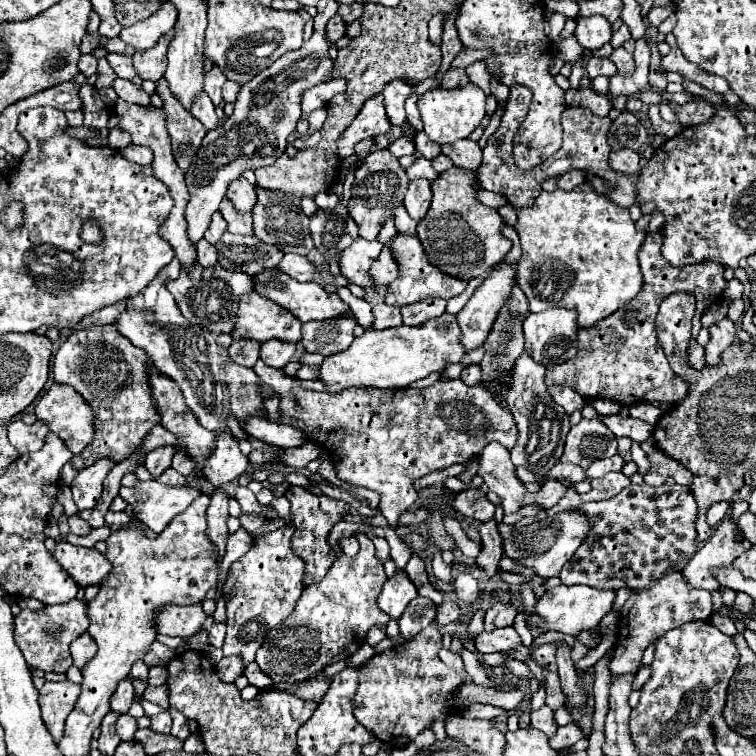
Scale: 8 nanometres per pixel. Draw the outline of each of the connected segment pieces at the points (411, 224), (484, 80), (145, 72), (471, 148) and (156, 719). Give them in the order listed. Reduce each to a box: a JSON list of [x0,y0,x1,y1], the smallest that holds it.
[[393,205,417,233],[465,61,491,95],[131,31,173,81],[441,139,481,171],[149,710,171,733]]

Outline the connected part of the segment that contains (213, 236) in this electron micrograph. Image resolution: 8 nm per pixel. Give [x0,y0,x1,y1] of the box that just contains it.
[205,211,225,245]

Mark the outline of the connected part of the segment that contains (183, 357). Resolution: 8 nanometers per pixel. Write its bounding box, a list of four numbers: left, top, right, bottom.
[115,257,227,431]

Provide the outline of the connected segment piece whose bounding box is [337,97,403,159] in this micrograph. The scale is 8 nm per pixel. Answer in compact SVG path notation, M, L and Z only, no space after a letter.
M373 97L363 105L359 115L353 119L353 123L337 139L337 155L341 159L351 157L355 153L355 145L359 141L377 137L377 135L387 135L389 143L393 143L395 139L399 139L403 135L401 129L393 129L389 125L387 115L385 115L383 97Z

